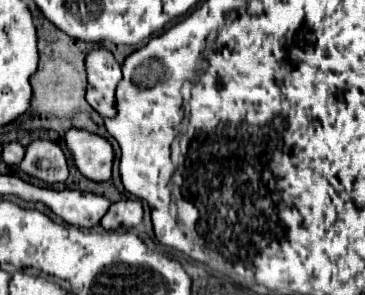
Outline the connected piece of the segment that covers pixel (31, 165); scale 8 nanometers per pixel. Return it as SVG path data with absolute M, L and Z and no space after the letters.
M34 140L26 146L20 170L48 184L64 182L68 178L68 164L62 148L50 140Z

